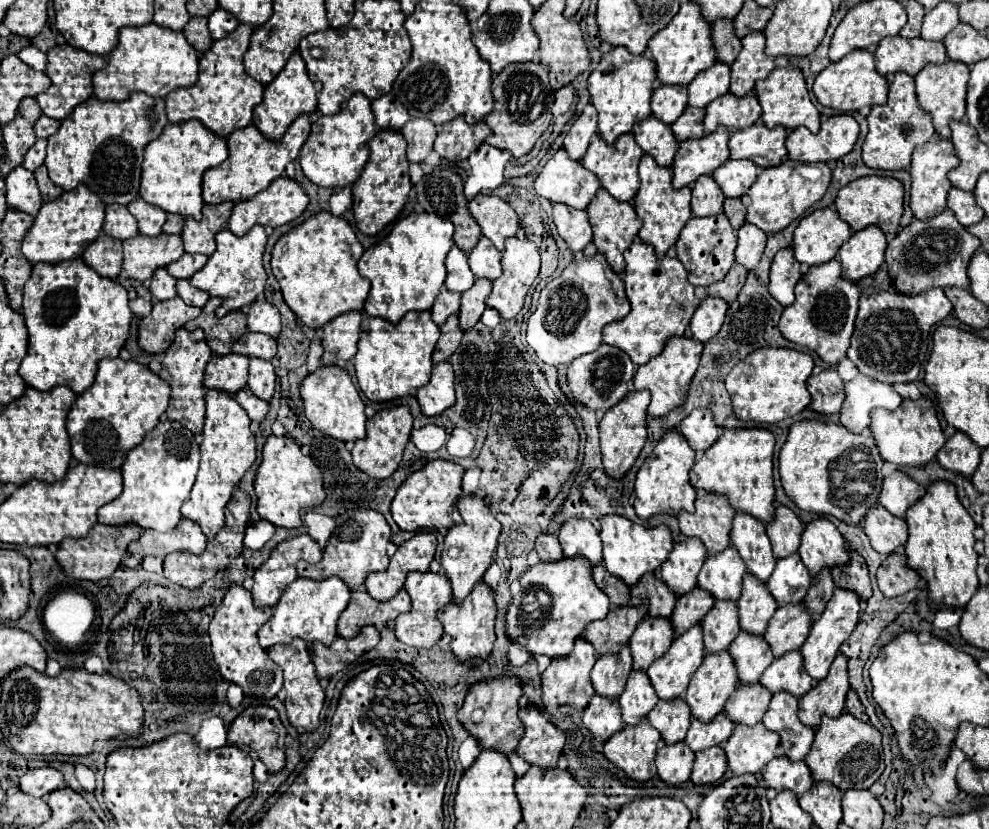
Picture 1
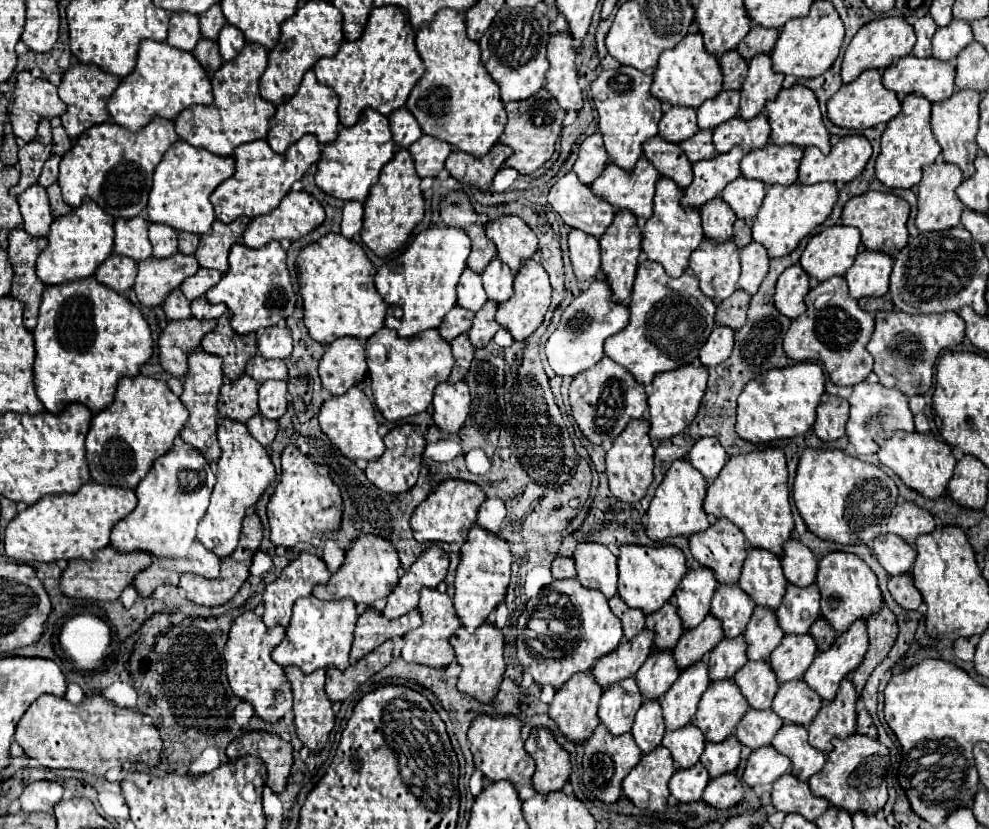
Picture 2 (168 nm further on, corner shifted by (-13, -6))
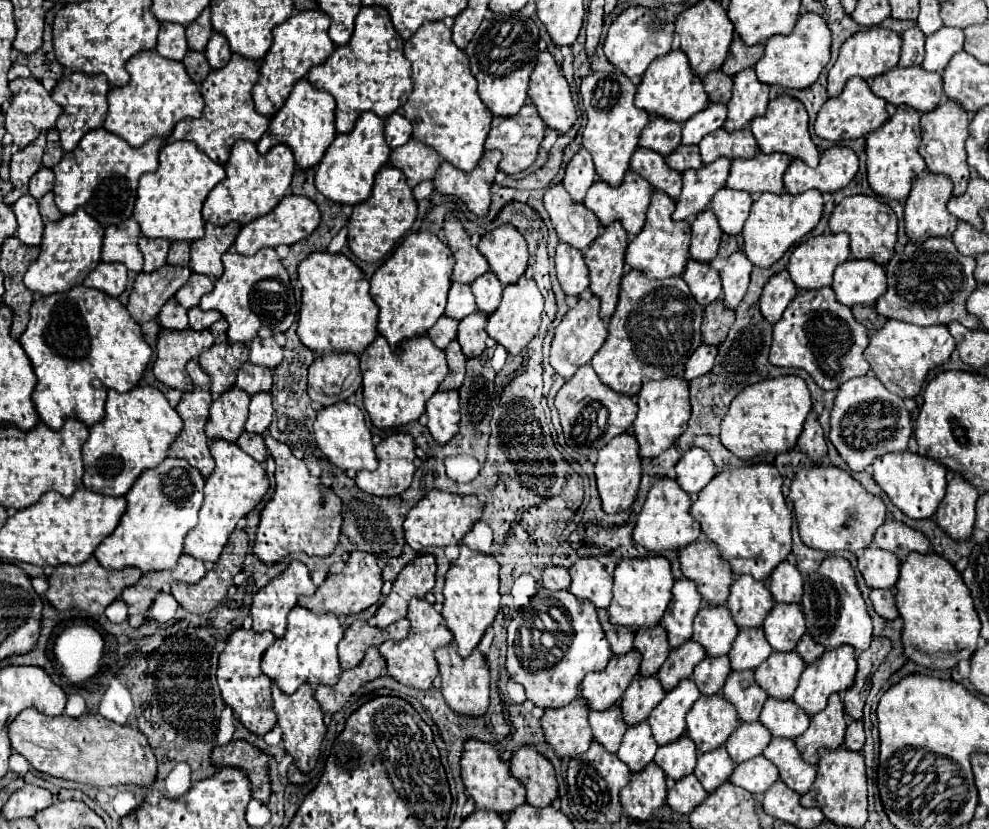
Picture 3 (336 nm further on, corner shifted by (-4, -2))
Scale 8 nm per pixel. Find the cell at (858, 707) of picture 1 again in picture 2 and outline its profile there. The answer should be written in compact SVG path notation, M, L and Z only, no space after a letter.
M862 709L862 711L858 713L856 727L858 727L856 731L858 731L860 735L866 735L866 737L870 737L870 739L876 739L876 727L874 727L872 717L870 717L870 713L868 713L866 709Z

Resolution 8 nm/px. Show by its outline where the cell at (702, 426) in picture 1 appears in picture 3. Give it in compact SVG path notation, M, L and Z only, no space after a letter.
M691 447L685 451L675 469L681 489L685 489L689 495L697 495L719 471L709 459L709 453L701 447Z

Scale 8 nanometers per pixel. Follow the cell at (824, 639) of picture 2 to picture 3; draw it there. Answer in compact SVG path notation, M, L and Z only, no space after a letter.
M805 633L805 635L799 639L799 643L797 643L795 651L803 657L803 661L805 661L805 663L813 663L815 659L819 659L819 657L823 655L825 647L823 647L823 645L819 645L811 635L807 635L807 633Z

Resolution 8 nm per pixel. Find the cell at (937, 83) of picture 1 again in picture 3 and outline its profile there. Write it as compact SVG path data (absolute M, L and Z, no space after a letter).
M943 99L939 107L921 115L921 135L923 141L919 145L919 153L923 155L929 171L951 177L951 181L955 183L953 195L961 195L971 177L967 155L965 155L965 139L969 135L969 111L965 111L953 99Z

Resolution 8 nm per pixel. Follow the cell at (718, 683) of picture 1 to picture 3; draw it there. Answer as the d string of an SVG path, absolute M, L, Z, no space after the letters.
M701 695L687 713L687 735L695 741L699 753L713 751L723 745L737 727L739 715L721 695Z

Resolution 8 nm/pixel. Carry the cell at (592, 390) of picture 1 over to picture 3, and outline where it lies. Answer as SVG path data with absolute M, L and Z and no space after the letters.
M591 363L581 365L577 373L565 381L565 385L559 389L555 397L555 407L561 417L561 427L567 445L589 459L593 459L597 451L605 443L609 443L609 439L629 431L637 417L637 403L633 401L633 397L607 387L593 371Z

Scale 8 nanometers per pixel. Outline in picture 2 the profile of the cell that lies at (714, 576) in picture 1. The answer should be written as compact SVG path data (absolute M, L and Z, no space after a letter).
M720 585L712 597L710 613L722 623L724 637L734 639L744 633L754 611L752 599L736 585Z

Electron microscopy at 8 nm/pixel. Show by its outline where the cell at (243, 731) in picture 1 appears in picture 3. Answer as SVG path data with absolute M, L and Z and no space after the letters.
M233 739L231 743L223 747L215 747L211 753L211 763L215 767L241 767L247 771L247 777L251 781L253 797L261 803L267 803L271 797L271 783L269 783L269 763L273 755L263 753L259 747L243 741Z

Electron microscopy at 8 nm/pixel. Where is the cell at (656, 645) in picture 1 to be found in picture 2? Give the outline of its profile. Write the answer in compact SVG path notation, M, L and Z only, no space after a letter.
M654 651L636 673L636 683L644 699L660 699L678 679L678 667L670 651Z

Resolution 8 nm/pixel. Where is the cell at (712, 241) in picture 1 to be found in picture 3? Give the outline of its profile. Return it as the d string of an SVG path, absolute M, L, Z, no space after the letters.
M695 259L687 261L687 269L683 273L685 283L689 285L693 297L701 305L709 305L717 297L721 297L721 279L719 271L713 269L711 263L701 263Z

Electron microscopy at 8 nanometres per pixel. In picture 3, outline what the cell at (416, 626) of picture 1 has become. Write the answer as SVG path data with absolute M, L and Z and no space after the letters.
M421 597L411 599L407 617L411 621L411 629L409 629L407 639L385 641L385 643L381 643L379 651L387 661L387 671L391 677L395 677L403 685L411 685L417 689L429 689L435 675L439 673L439 665L437 665L437 659L433 653L437 647L447 645L453 639L453 635L449 633L447 625L443 625L445 623L443 615L427 599L421 599Z

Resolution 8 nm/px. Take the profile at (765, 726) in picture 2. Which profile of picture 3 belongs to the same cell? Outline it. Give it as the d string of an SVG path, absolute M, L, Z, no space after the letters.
M753 721L753 723L741 723L737 731L729 735L725 747L731 759L735 763L741 763L755 755L761 755L763 749L769 745L769 741L771 741L771 735L767 727L763 727L759 721Z

